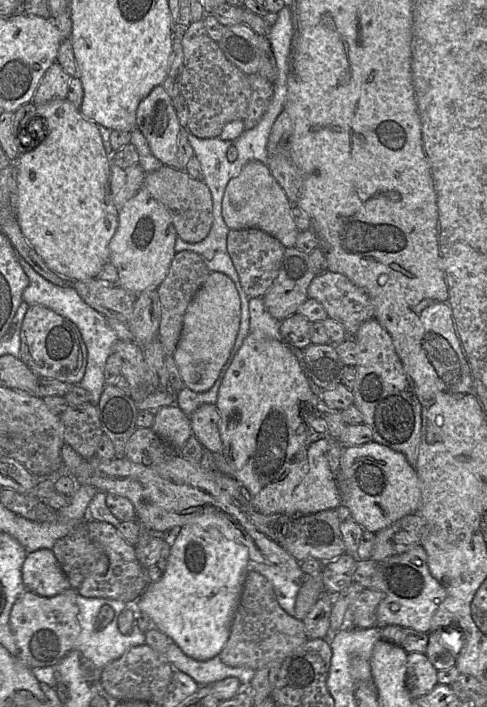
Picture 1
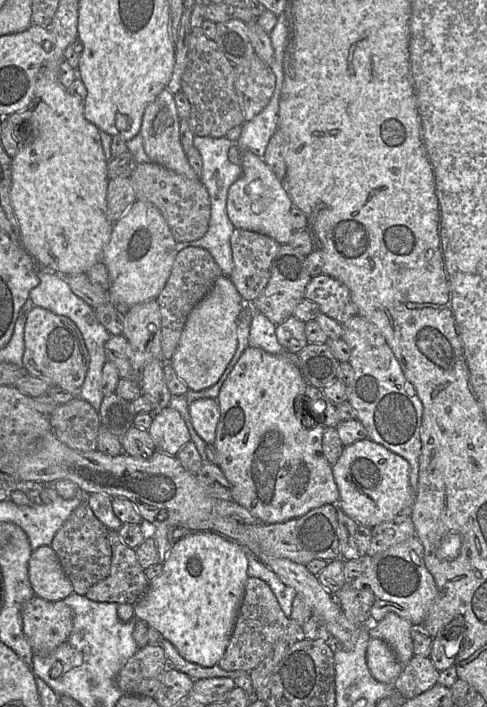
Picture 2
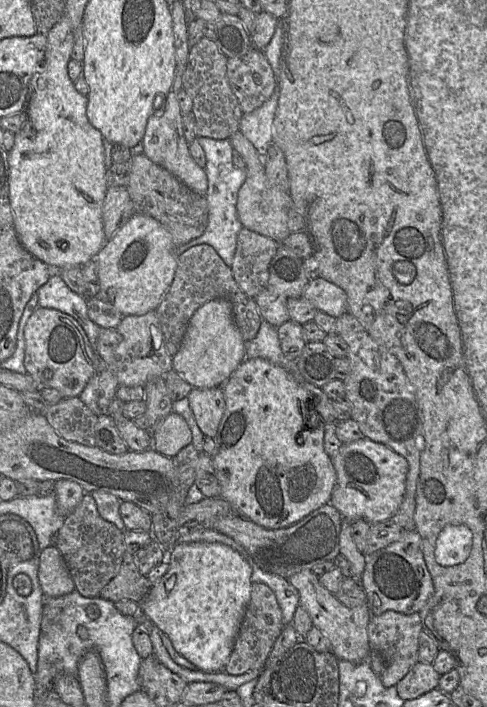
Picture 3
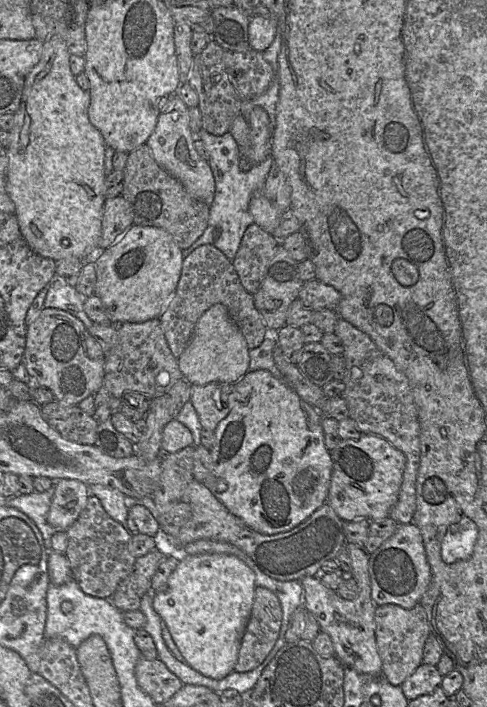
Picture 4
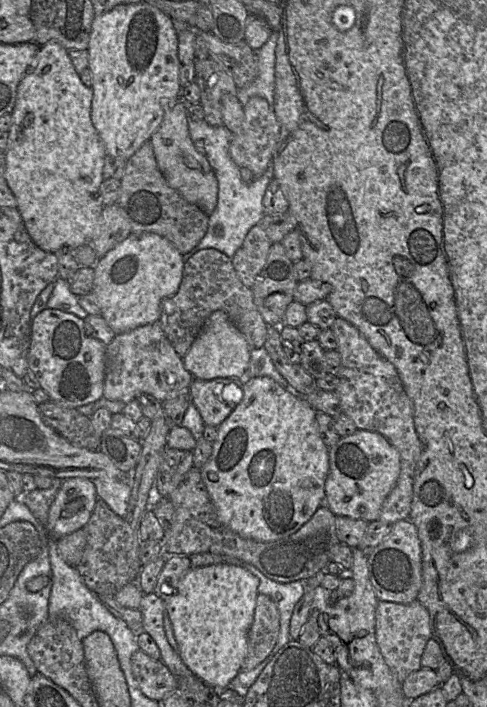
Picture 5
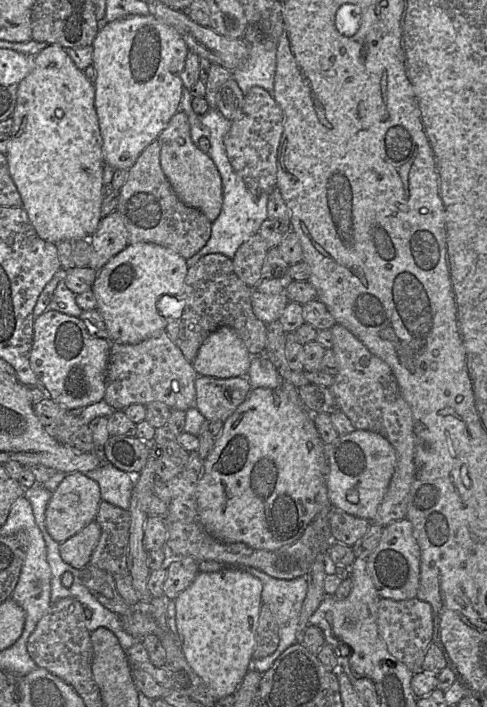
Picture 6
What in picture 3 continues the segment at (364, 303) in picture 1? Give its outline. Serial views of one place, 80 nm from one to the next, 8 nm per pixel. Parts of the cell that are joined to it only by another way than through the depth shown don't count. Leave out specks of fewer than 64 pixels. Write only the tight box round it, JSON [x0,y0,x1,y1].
[302,277,347,318]

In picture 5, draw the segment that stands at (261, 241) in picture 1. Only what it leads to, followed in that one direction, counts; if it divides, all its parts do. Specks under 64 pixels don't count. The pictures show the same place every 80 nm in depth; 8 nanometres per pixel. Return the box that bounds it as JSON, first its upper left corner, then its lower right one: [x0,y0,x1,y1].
[232,225,273,288]

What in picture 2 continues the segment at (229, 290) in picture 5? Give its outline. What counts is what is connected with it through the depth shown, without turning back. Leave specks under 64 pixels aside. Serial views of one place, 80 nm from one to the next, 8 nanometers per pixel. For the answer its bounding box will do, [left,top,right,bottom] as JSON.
[156,246,221,359]

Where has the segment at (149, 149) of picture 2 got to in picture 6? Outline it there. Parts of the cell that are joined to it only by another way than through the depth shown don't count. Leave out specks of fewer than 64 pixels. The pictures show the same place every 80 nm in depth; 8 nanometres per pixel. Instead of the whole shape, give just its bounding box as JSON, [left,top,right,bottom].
[159,110,223,222]

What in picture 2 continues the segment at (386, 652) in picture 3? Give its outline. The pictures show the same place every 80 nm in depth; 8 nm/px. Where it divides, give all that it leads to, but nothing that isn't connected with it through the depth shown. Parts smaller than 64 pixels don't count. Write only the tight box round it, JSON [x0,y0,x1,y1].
[369,613,414,667]

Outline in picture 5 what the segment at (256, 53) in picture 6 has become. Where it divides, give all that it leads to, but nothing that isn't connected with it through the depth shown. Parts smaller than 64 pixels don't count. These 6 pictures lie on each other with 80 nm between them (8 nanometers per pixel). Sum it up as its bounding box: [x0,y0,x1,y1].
[236,32,278,108]

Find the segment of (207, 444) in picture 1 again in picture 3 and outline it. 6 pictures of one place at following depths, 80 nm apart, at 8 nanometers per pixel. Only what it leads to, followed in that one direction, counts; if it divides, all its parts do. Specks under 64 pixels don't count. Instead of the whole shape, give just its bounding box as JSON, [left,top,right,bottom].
[187,388,225,438]

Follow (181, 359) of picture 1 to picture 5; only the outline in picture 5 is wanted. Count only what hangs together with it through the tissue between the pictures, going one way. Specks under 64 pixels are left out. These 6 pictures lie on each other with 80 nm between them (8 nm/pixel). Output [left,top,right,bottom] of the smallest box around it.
[182,310,250,379]

